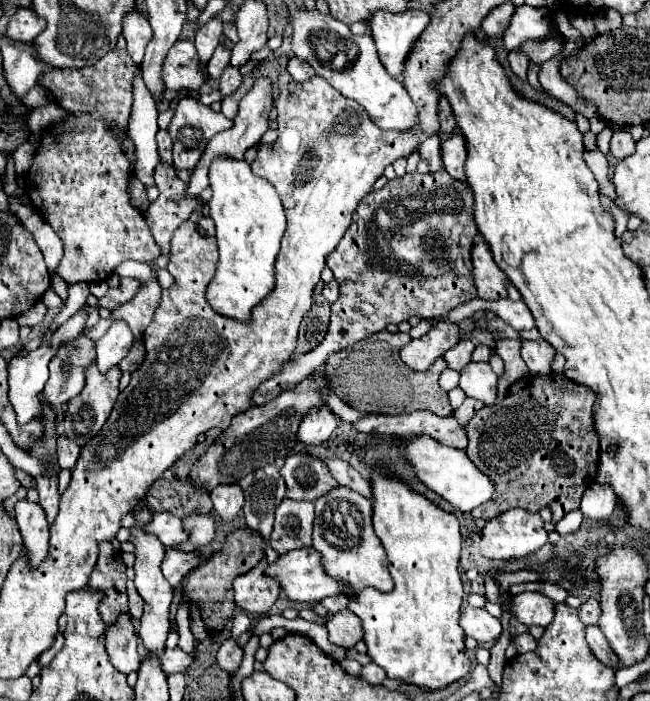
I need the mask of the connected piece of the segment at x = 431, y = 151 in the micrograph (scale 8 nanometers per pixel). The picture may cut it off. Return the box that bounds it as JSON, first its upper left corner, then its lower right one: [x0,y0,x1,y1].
[419,136,443,172]

